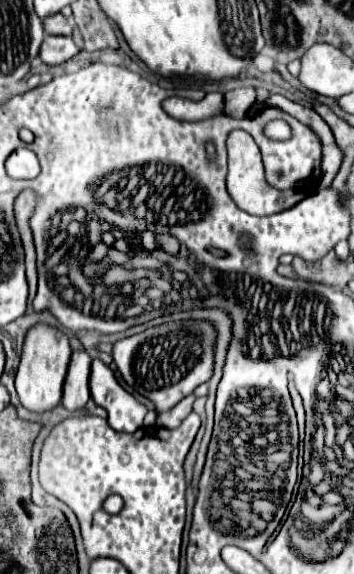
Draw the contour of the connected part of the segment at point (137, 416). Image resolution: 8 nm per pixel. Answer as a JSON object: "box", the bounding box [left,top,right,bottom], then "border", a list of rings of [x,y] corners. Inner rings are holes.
{"box":[91,360,147,432],"border":[[[93,360],[91,368],[91,398],[97,406],[107,410],[111,428],[117,432],[135,432],[141,428],[147,406],[123,390],[113,370],[101,360]]]}

